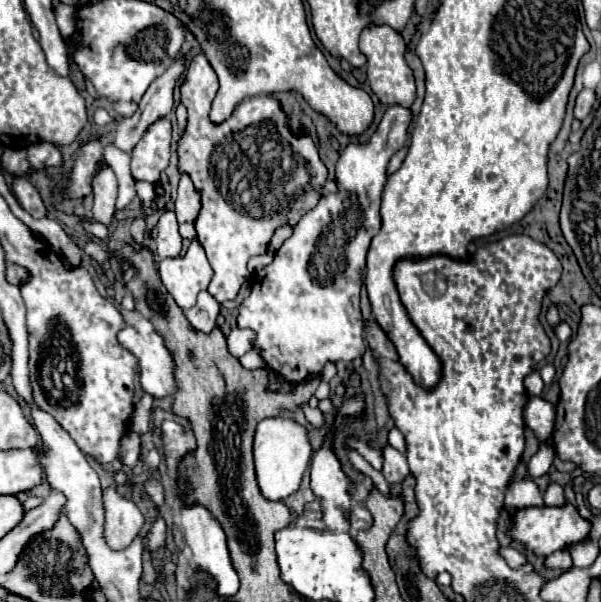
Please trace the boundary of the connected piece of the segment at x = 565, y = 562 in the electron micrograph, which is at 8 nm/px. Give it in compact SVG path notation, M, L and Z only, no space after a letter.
M559 550L545 558L544 565L547 569L568 569L572 566L569 550Z

